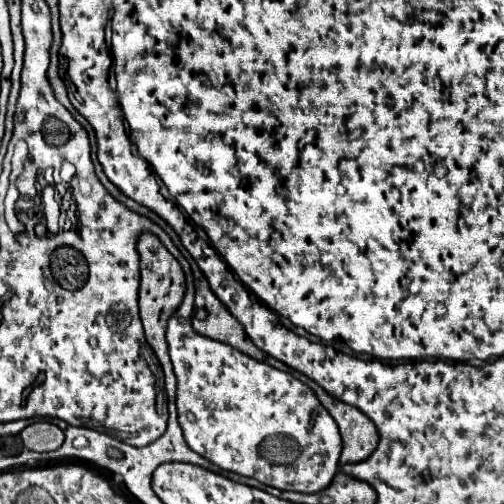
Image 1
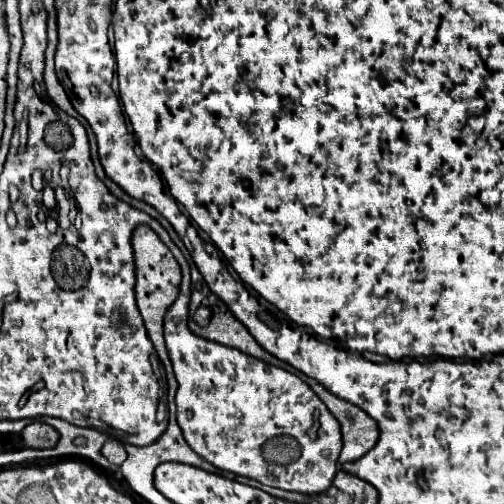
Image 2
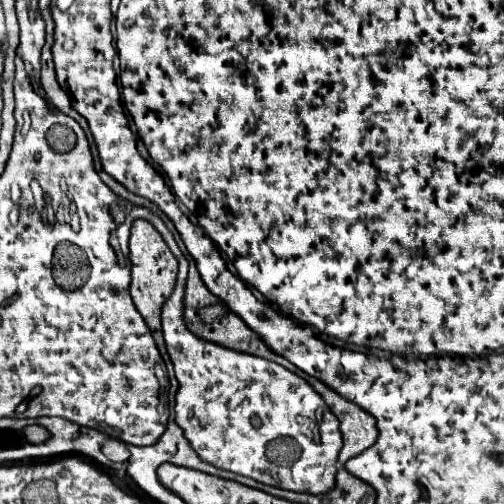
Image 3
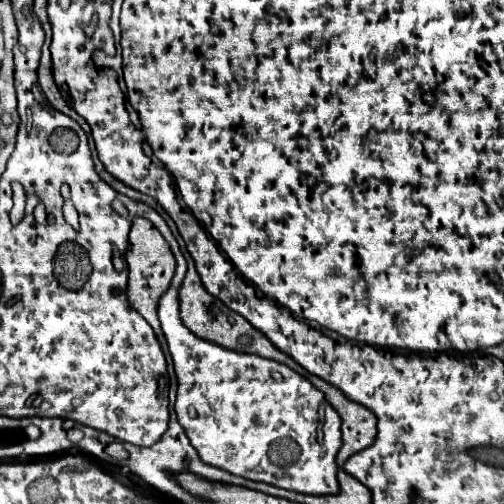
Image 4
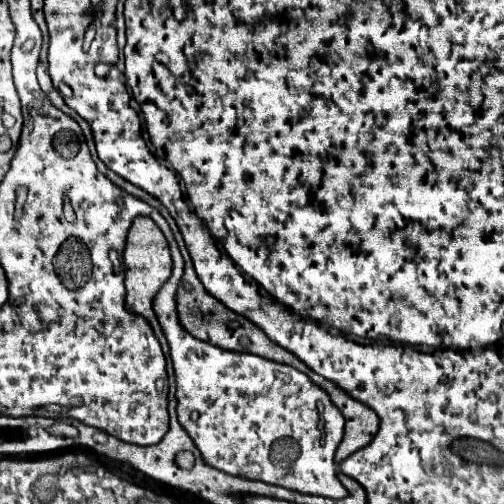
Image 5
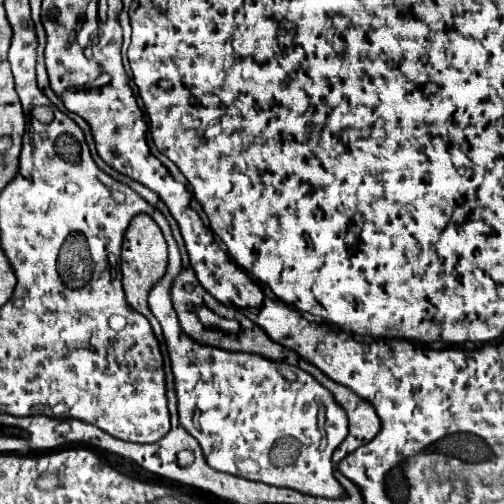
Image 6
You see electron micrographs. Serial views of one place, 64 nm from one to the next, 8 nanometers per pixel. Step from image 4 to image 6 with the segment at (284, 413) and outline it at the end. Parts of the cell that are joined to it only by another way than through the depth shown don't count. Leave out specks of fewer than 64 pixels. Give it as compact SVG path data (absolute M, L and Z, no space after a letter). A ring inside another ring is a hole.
M156 218L156 222L160 224L168 242L168 266L164 274L166 282L158 282L150 290L148 306L160 322L168 346L180 424L200 442L206 462L220 472L270 486L292 488L308 496L344 496L332 468L332 452L348 436L348 416L346 412L342 414L344 408L334 400L330 390L326 390L316 378L298 366L272 362L258 354L212 348L184 336L168 296L168 282L178 276L182 260L168 222L164 218ZM320 400L326 414L324 441L320 441L322 436L318 430Z

